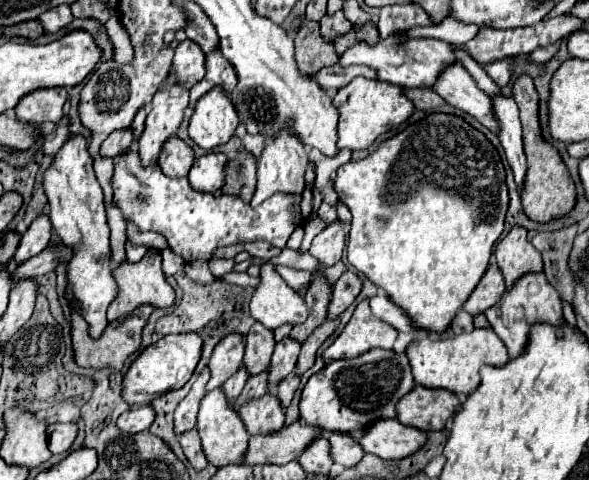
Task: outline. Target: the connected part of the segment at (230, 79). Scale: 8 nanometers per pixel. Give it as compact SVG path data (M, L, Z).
M216 51L216 55L206 55L206 75L196 87L190 87L190 109L194 109L198 99L214 87L224 89L224 93L230 93L232 87L236 87L236 73L220 51Z

